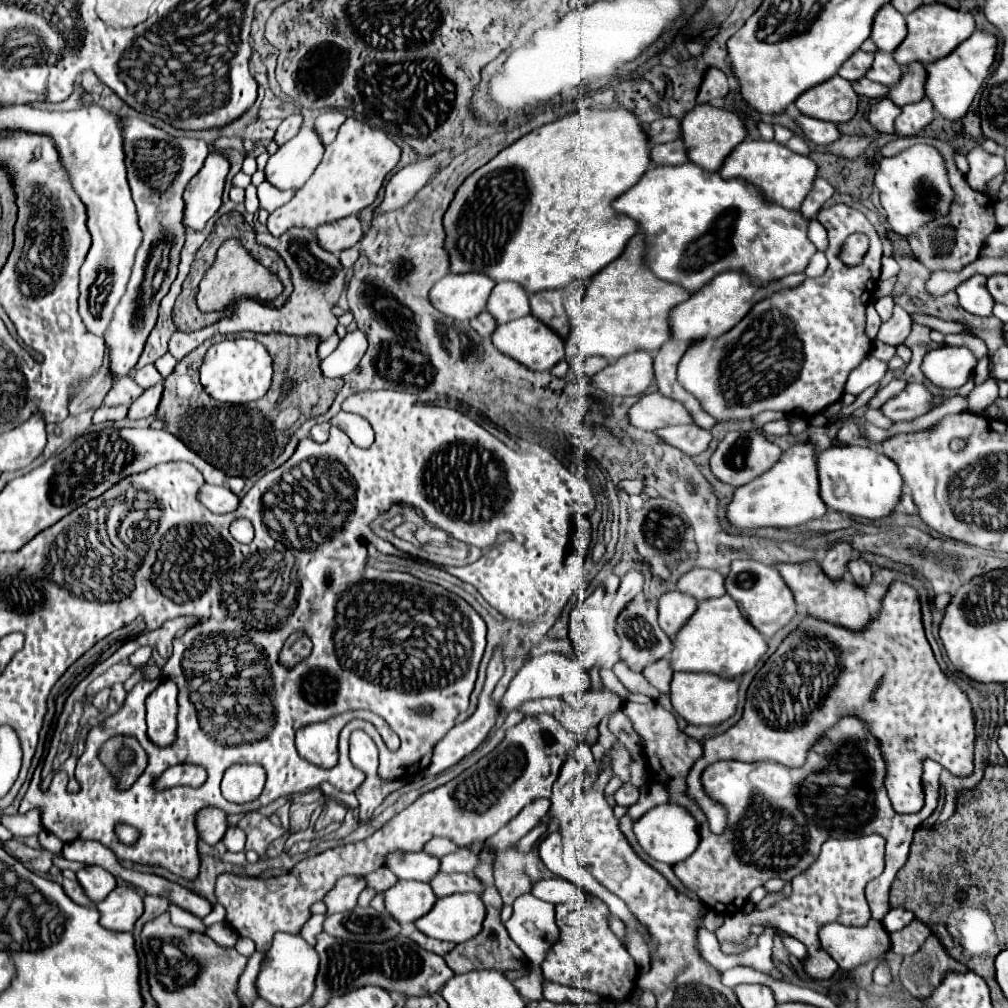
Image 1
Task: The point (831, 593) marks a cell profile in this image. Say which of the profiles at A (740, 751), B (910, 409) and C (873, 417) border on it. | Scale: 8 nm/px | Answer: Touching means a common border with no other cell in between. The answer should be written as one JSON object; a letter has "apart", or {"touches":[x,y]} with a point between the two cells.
{"A":{"touches":[838,625]},"B":"apart","C":"apart"}

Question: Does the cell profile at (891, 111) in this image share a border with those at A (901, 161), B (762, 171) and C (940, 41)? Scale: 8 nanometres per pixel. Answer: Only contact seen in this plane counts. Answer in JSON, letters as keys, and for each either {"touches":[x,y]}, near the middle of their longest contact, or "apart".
{"A":"apart","B":"apart","C":"apart"}

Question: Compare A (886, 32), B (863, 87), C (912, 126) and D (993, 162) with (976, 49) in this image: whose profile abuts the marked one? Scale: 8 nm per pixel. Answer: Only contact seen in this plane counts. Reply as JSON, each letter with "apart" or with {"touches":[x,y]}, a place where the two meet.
{"A":"apart","B":"apart","C":{"touches":[932,106]},"D":"apart"}

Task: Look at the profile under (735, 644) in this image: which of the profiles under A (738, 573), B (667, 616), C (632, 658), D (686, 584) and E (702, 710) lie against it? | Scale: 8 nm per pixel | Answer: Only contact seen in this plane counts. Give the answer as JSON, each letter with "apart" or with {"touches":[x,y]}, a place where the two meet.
{"A":{"touches":[744,617]},"B":{"touches":[686,621]},"C":{"touches":[671,650]},"D":{"touches":[711,598]},"E":{"touches":[707,672]}}

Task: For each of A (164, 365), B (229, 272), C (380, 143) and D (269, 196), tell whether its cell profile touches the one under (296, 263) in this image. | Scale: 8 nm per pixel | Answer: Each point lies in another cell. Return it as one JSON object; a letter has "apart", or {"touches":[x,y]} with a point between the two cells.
{"A":{"touches":[173,356]},"B":{"touches":[248,298]},"C":{"touches":[289,230]},"D":"apart"}

